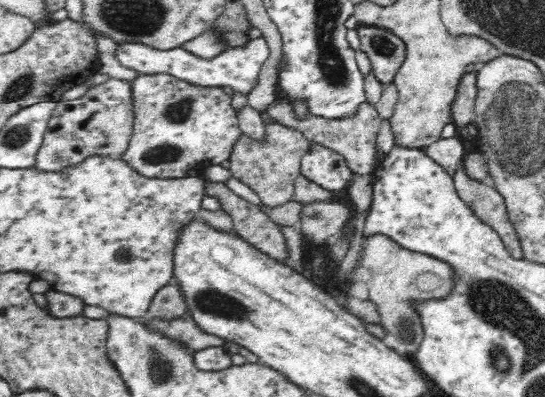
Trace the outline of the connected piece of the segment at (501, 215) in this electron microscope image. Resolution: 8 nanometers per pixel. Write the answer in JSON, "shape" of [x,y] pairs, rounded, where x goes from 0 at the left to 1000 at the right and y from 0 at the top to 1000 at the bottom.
{"shape":[[[850,408],[839,413],[839,428],[831,438],[831,463],[835,463],[839,494],[868,529],[868,539],[919,594],[938,645],[949,655],[960,655],[963,640],[956,625],[956,605],[941,564],[934,559],[927,499],[908,474],[886,469],[883,453],[861,448],[861,438],[850,423]]]}

